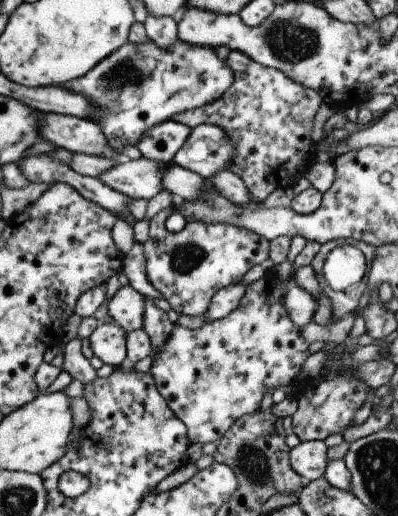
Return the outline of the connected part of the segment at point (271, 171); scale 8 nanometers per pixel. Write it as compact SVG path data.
M229 51L223 61L233 73L233 80L218 99L212 100L192 111L183 111L171 120L184 124L192 129L198 124L215 125L226 132L233 152L227 170L235 173L245 185L250 203L256 204L276 188L291 187L307 168L313 164L318 144L311 139L313 116L321 106L321 97L314 91L295 81L289 80L282 72L271 67L264 67L237 51Z

